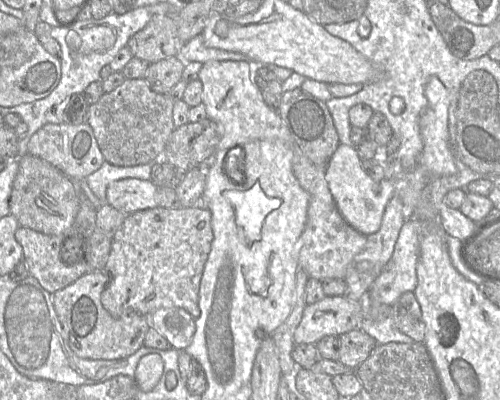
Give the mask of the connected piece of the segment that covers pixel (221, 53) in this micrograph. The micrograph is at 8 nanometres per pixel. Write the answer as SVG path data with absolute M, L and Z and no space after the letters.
M202 34L185 43L176 57L185 63L199 62L203 64L207 61L224 60L255 62L242 53L206 47Z

